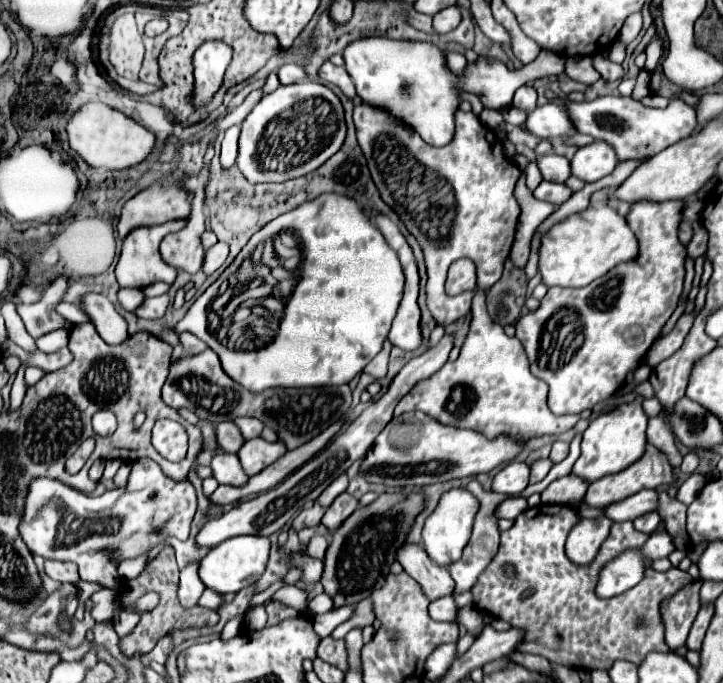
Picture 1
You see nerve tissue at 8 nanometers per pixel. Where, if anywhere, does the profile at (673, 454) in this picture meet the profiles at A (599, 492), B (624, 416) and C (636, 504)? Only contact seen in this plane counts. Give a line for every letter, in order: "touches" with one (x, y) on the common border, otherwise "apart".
A: touches (663, 454)
B: touches (646, 430)
C: apart

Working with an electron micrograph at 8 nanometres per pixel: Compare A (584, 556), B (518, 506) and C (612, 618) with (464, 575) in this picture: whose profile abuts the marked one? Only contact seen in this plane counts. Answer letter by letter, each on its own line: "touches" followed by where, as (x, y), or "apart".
A: apart
B: touches (496, 509)
C: touches (485, 569)

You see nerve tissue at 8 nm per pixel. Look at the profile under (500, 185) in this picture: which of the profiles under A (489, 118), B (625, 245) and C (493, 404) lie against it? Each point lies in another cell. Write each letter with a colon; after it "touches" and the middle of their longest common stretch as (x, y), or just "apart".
A: touches (484, 124)
B: apart
C: touches (471, 300)

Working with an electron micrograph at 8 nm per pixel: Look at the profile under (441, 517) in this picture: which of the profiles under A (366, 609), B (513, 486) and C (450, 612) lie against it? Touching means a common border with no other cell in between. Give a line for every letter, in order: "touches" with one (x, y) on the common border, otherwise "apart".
A: apart
B: apart
C: apart

